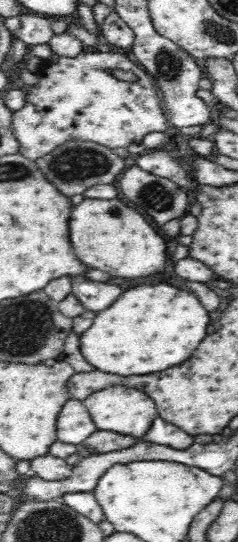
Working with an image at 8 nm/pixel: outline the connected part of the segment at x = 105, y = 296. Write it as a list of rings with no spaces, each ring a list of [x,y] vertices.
[[[77,279],[73,283],[73,293],[77,295],[77,299],[83,304],[85,311],[101,313],[101,311],[109,309],[117,301],[117,297],[123,293],[123,289],[117,287],[117,285],[91,283],[91,281]]]

